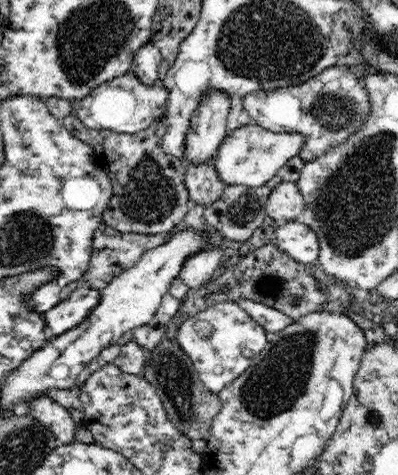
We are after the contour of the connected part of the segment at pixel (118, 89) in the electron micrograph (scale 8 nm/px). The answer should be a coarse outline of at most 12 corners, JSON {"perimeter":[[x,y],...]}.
{"perimeter":[[132,70],[73,100],[89,129],[134,134],[163,119],[168,90]]}

